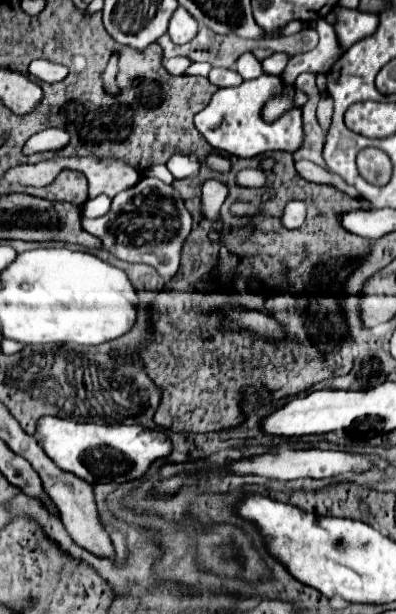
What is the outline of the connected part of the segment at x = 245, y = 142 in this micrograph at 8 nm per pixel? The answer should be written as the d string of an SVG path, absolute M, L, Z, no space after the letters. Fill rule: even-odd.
M257 77L243 81L239 87L219 89L211 103L195 115L195 127L203 133L209 145L217 151L225 151L237 157L255 157L267 151L289 151L293 153L301 145L301 123L299 123L299 109L285 113L281 119L273 123L265 123L261 119L261 105L269 99L273 91L279 91L279 79Z

